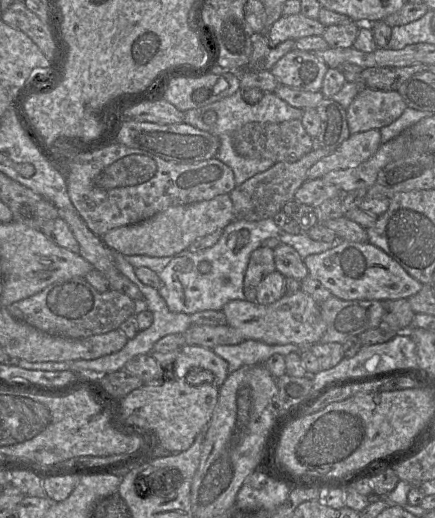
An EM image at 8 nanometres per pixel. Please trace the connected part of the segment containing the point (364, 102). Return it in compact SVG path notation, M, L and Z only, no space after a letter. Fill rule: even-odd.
M365 87L347 108L350 135L372 129L380 130L397 120L407 105L398 91L381 91Z

